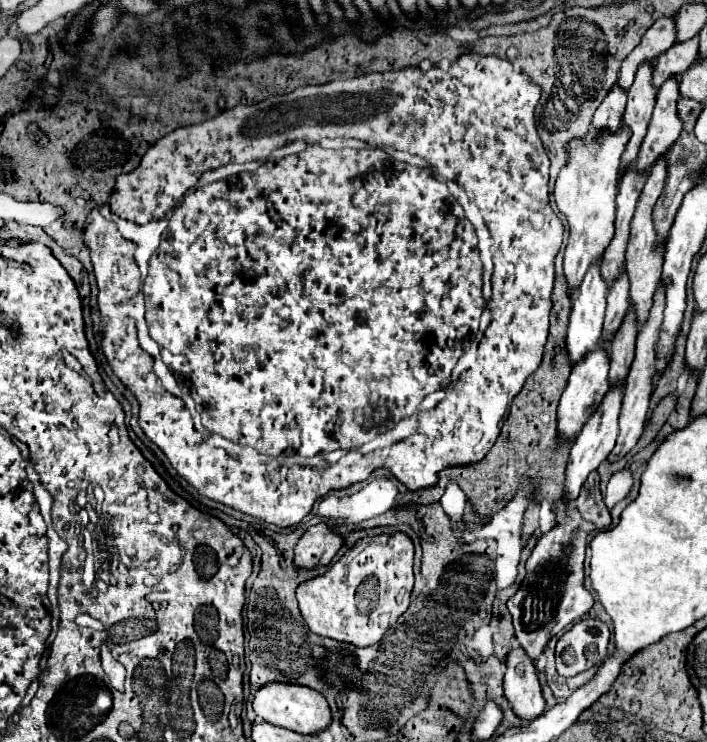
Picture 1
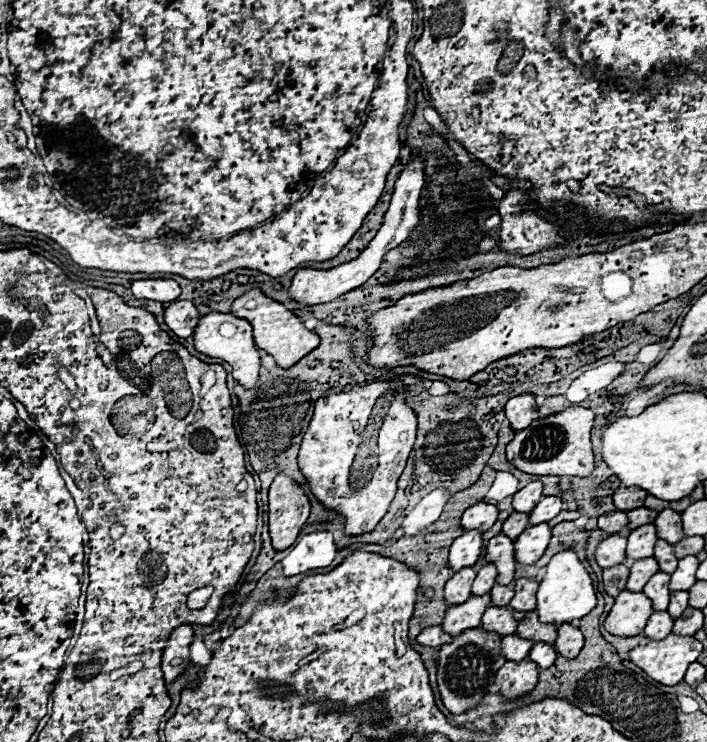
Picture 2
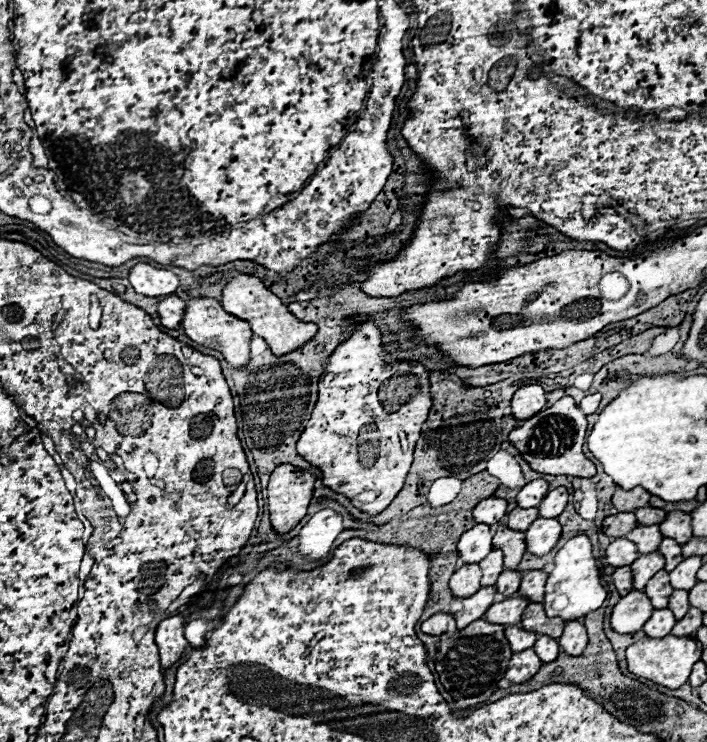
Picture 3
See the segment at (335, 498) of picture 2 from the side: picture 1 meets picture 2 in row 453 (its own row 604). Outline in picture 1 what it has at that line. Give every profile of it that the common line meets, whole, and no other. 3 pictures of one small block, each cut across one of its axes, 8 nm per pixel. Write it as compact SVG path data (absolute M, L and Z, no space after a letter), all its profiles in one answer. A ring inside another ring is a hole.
M378 534L358 540L326 574L302 582L296 588L300 612L314 634L328 636L340 642L356 646L376 644L386 630L408 610L410 592L414 586L414 542L408 534ZM368 566L376 574L378 586L374 592L364 592L364 578L368 578Z

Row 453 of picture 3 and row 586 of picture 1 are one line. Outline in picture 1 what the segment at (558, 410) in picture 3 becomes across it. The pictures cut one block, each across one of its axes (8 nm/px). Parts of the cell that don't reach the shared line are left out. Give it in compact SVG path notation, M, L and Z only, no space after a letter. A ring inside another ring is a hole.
M594 470L588 474L582 492L576 500L560 498L554 508L556 526L542 534L526 562L526 576L518 592L508 600L508 610L514 618L514 634L518 642L528 650L528 656L536 660L546 642L572 622L582 620L594 604L592 594L584 588L584 554L588 536L592 532L610 526L610 510L604 504L600 492L600 474Z

